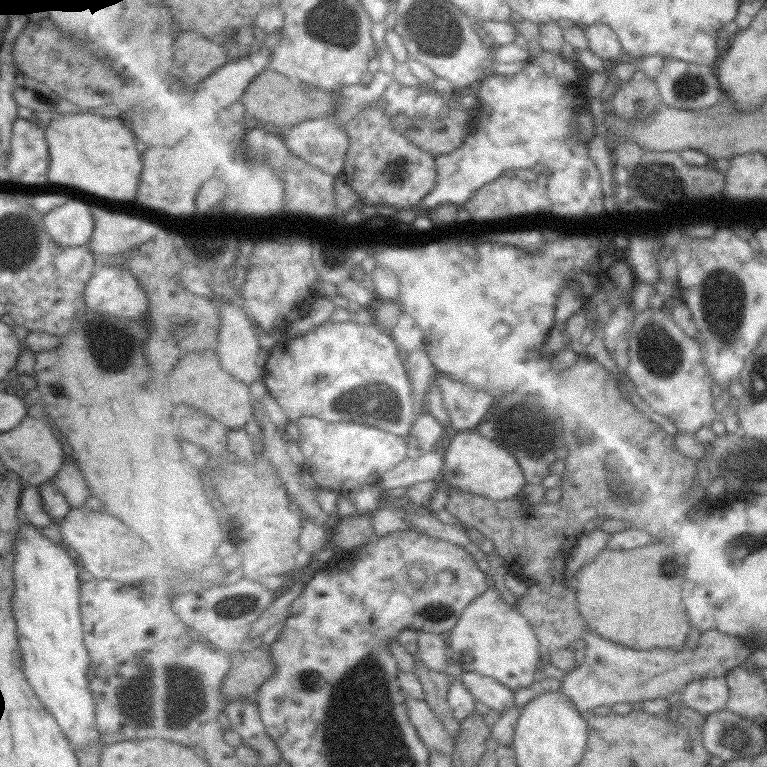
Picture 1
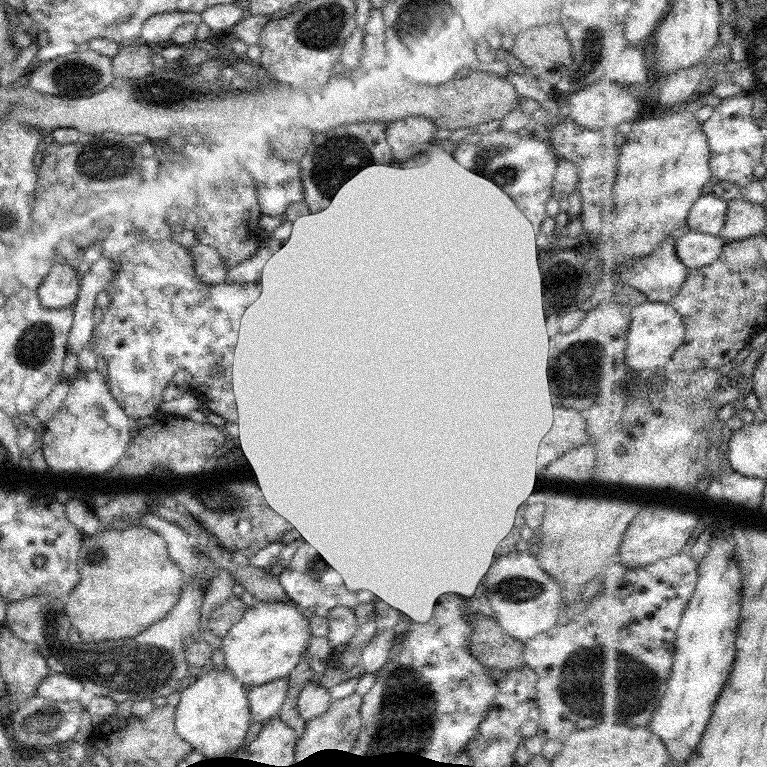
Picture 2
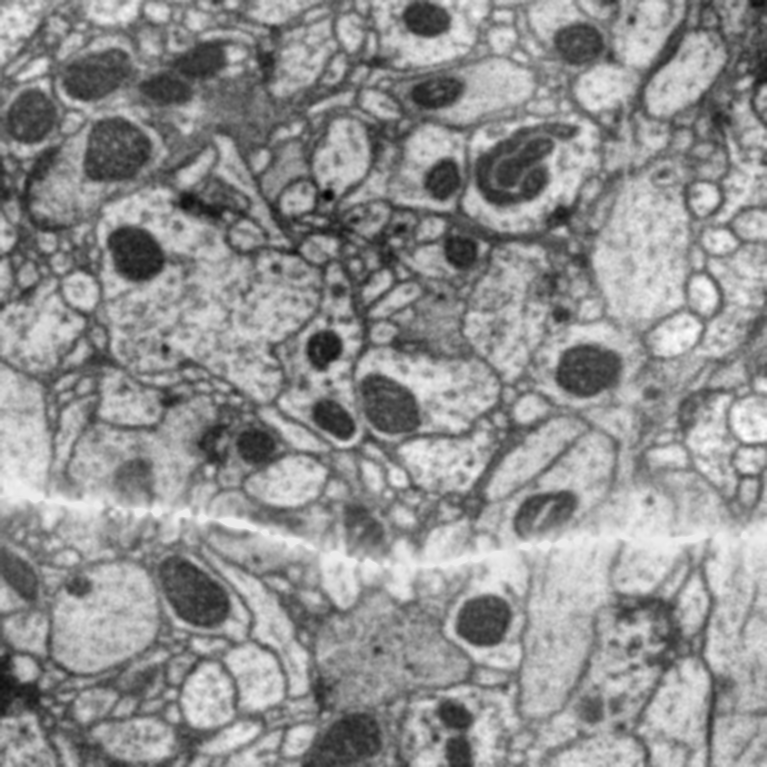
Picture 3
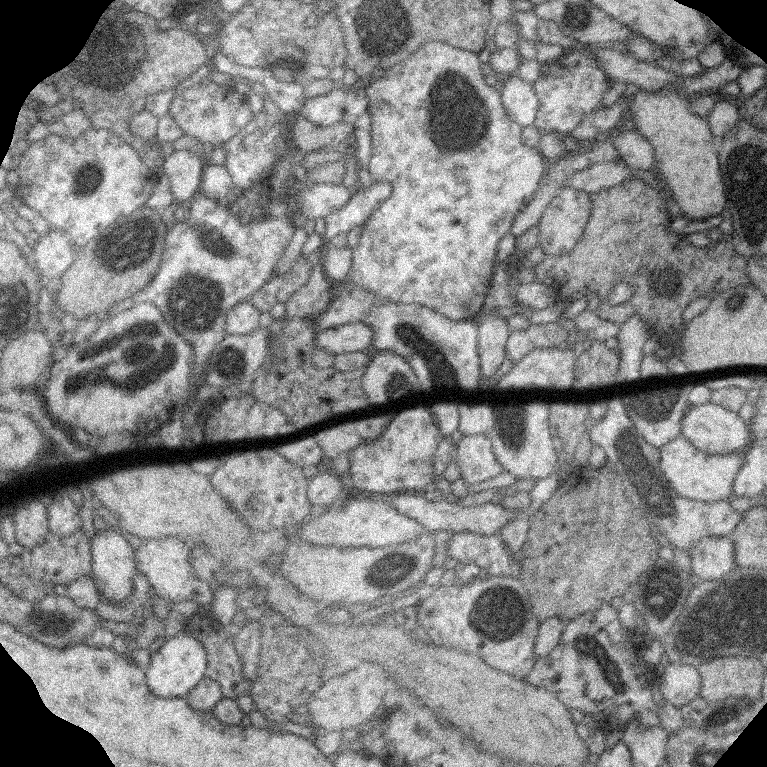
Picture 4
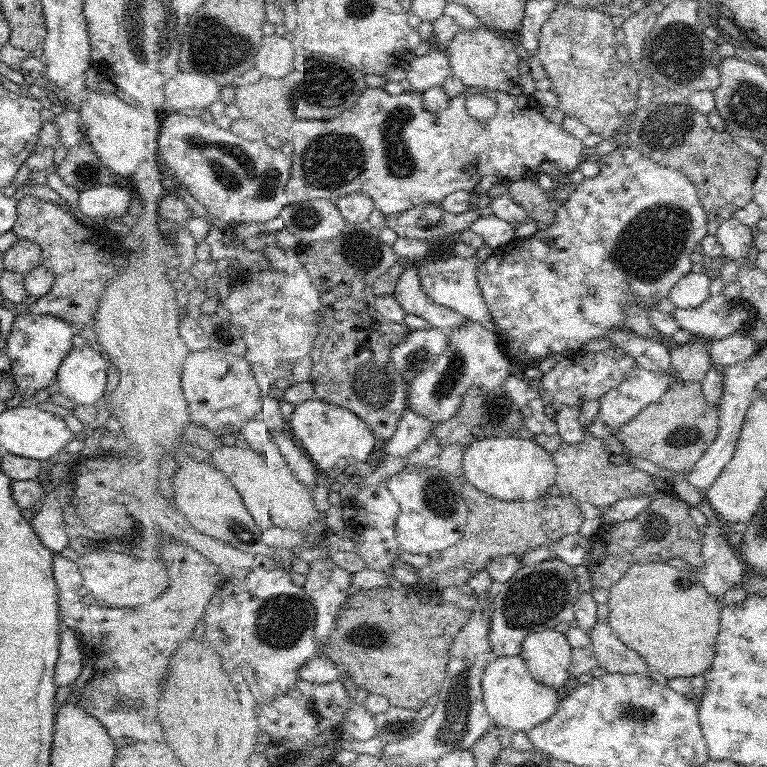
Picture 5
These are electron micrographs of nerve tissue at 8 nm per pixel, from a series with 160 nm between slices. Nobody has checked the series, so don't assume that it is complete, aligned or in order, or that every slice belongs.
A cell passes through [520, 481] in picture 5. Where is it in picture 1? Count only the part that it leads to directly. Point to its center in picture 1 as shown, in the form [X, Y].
[474, 462]

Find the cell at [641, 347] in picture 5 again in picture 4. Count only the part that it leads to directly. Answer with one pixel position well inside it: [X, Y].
[601, 175]

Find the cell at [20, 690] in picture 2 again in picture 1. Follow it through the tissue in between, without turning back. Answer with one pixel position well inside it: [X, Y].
[749, 696]

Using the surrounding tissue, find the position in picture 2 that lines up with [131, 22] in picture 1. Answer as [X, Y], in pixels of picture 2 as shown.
[618, 20]

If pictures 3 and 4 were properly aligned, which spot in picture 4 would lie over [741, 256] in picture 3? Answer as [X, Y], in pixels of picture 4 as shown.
[55, 533]

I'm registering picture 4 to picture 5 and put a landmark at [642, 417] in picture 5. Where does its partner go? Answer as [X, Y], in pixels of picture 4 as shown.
[587, 231]

